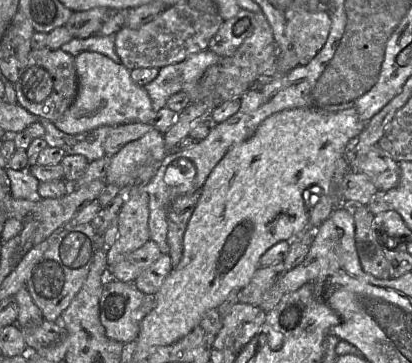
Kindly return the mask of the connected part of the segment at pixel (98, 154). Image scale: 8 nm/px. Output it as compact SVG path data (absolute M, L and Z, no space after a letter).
M37 118L45 129L43 138L49 147L60 148L69 155L82 155L89 163L105 156L103 145L114 126L101 126L82 134L70 135L46 118Z

